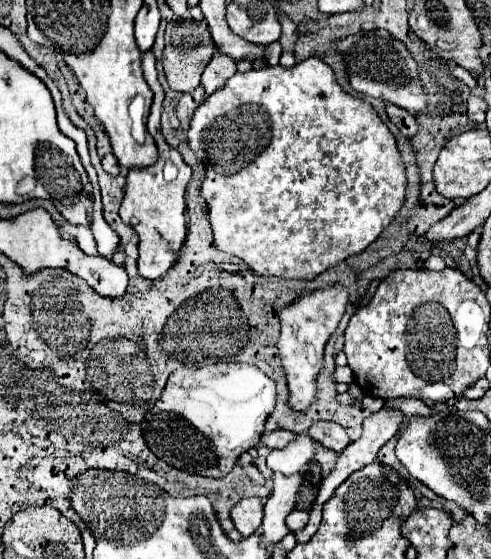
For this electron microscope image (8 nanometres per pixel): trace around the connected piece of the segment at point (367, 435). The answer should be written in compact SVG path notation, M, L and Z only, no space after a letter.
M380 410L380 412L376 412L376 414L372 414L372 416L368 416L366 420L364 420L364 432L362 432L362 436L356 440L356 442L352 442L340 456L338 456L338 462L336 462L336 466L334 466L334 470L322 480L322 484L320 484L320 490L318 490L318 496L316 496L316 500L314 500L314 504L312 504L312 508L310 508L310 522L300 530L300 532L296 532L296 540L298 542L308 542L312 536L314 536L314 532L318 530L318 526L320 526L320 518L322 518L322 506L324 506L324 502L334 494L334 490L352 474L352 472L356 472L356 470L362 470L366 464L370 464L370 462L374 462L374 458L376 458L376 454L378 454L378 450L380 450L380 446L382 444L386 444L396 432L398 432L398 426L404 422L404 416L398 412L390 412L390 410Z

